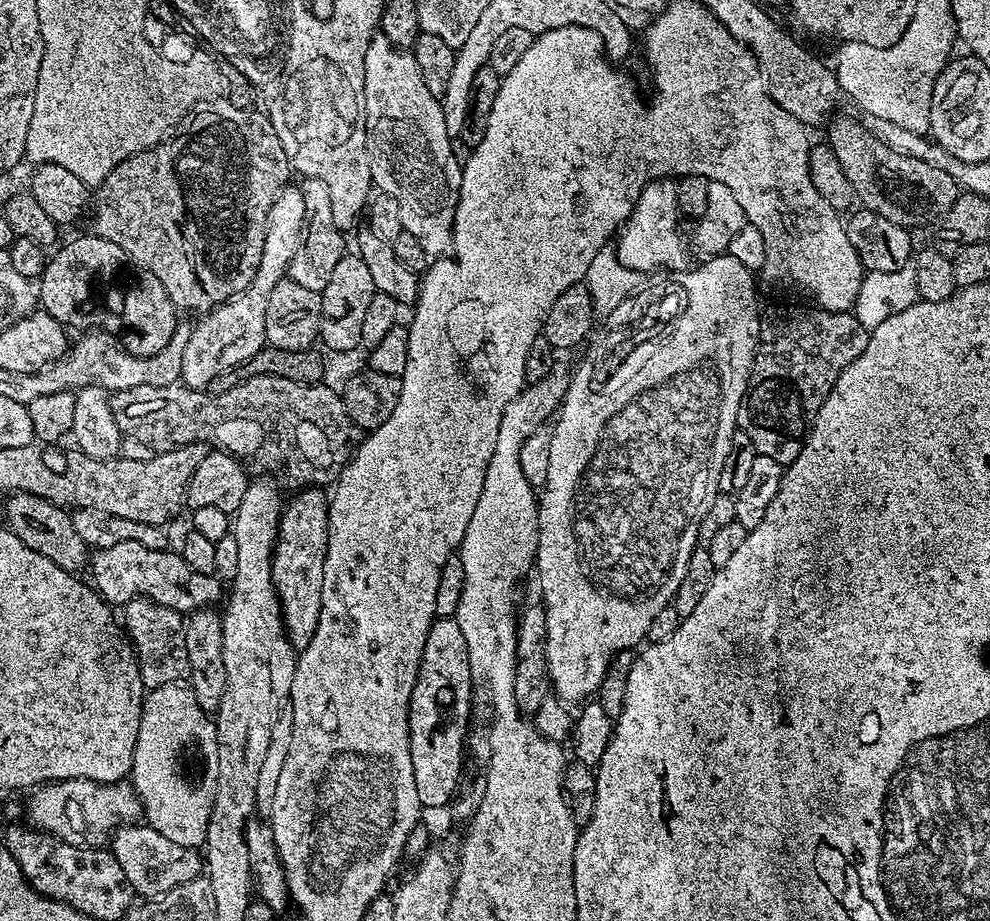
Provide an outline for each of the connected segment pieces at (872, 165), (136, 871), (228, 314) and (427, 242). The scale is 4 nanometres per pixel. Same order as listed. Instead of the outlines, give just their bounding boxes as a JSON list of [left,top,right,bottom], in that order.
[[826,116,958,230],[110,822,202,898],[180,187,304,390],[362,34,461,257]]

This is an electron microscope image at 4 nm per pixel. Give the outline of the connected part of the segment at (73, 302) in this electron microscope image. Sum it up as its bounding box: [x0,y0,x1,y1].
[36,232,125,327]

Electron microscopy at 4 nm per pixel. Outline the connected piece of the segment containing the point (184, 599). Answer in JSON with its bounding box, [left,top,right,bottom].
[86,540,221,614]

